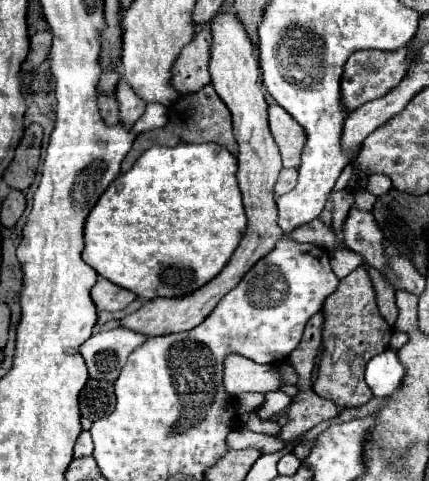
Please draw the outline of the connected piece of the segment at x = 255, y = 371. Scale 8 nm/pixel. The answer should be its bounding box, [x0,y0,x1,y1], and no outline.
[225,354,283,398]

